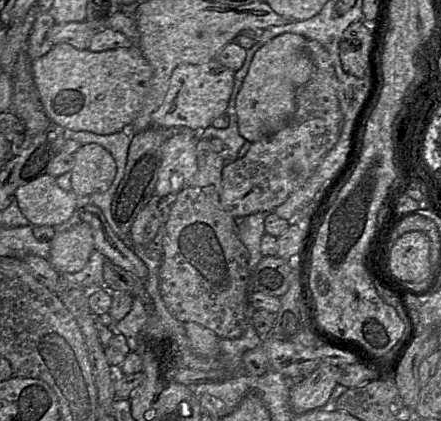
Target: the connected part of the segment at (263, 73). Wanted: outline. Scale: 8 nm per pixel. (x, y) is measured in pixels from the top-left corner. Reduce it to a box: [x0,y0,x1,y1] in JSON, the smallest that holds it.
[236,32,314,143]

